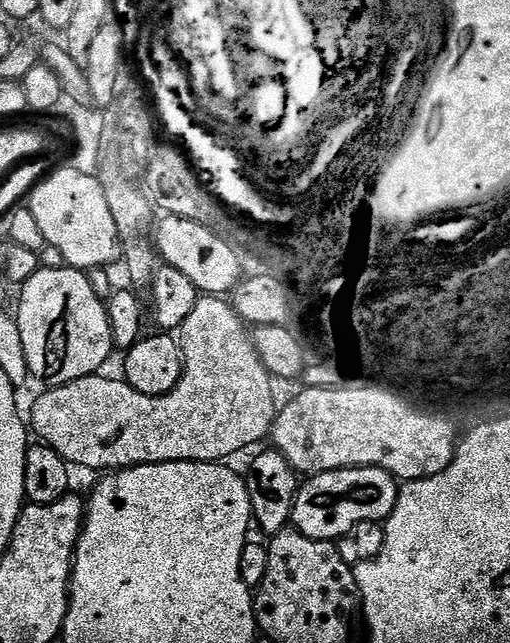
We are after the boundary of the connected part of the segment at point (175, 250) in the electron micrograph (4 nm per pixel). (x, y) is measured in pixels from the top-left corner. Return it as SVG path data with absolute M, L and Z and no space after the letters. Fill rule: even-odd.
M165 215L163 219L164 221L161 224L159 221L154 228L156 251L160 253L163 263L169 268L186 274L186 278L194 282L197 293L219 297L231 293L242 280L241 253L196 221L172 215Z

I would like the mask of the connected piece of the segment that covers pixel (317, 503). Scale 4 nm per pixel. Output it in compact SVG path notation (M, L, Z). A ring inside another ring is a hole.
M339 468L329 472L317 472L301 483L294 502L291 523L295 531L302 533L306 538L335 542L342 534L346 534L346 530L354 530L358 522L387 520L398 502L399 493L400 484L396 477L381 468Z

